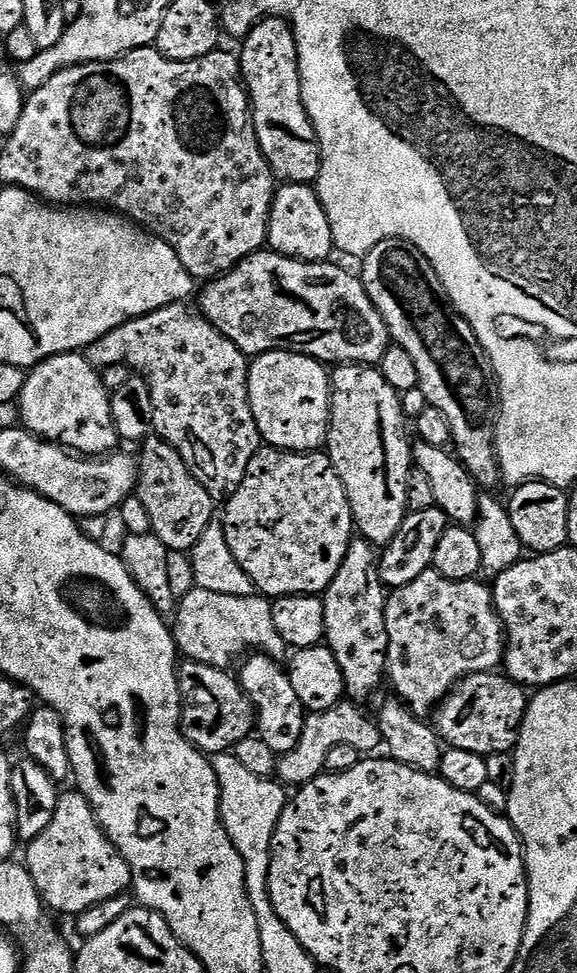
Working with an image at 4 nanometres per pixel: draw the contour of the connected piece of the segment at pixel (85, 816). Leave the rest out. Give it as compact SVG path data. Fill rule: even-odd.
M79 790L71 791L60 796L58 806L54 810L54 818L50 818L50 826L46 826L46 830L42 830L42 834L38 834L38 838L27 845L27 870L32 875L32 881L36 883L41 900L53 913L75 914L98 902L106 902L106 898L125 895L132 888L130 866L100 827L90 802Z

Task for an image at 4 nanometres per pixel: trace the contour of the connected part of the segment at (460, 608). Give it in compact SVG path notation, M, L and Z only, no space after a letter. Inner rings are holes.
M429 570L423 572L414 582L401 583L396 593L387 597L384 606L386 634L388 635L387 679L392 680L392 688L397 697L407 704L408 709L418 710L416 704L424 702L424 709L431 713L440 701L464 679L475 672L486 672L486 666L480 666L476 644L476 618L464 610L468 600L468 586L474 586L474 580L447 580L441 572Z

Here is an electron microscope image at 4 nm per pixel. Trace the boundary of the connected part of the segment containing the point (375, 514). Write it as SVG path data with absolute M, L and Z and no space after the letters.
M346 364L331 373L332 419L328 429L326 451L352 507L352 523L355 531L373 546L388 544L401 535L404 518L409 515L408 475L413 475L412 444L404 429L406 413L401 397L390 386L380 370L372 366Z

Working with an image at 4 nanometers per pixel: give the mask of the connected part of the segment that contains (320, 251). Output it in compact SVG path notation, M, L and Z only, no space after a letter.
M281 183L272 200L272 217L268 220L268 244L271 251L291 260L324 262L334 252L332 223L326 214L320 193L312 184Z

